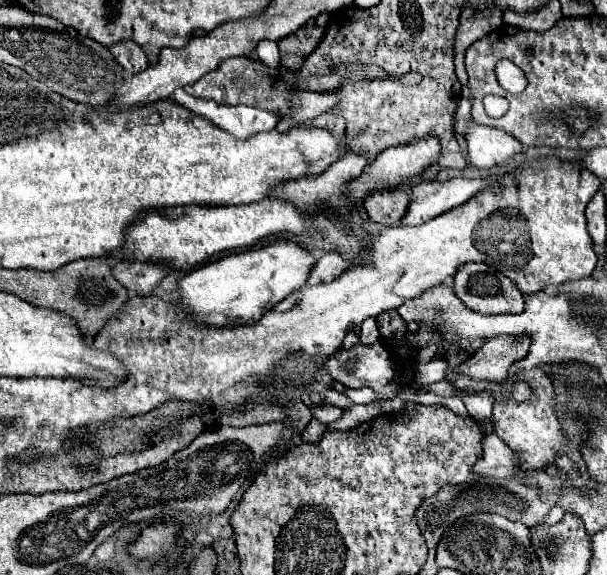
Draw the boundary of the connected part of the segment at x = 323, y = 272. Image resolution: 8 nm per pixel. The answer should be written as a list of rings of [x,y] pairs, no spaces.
[[[326,252],[318,258],[318,264],[312,268],[310,276],[308,276],[308,284],[322,284],[322,282],[332,282],[334,278],[338,278],[350,264],[338,256],[336,252]]]

